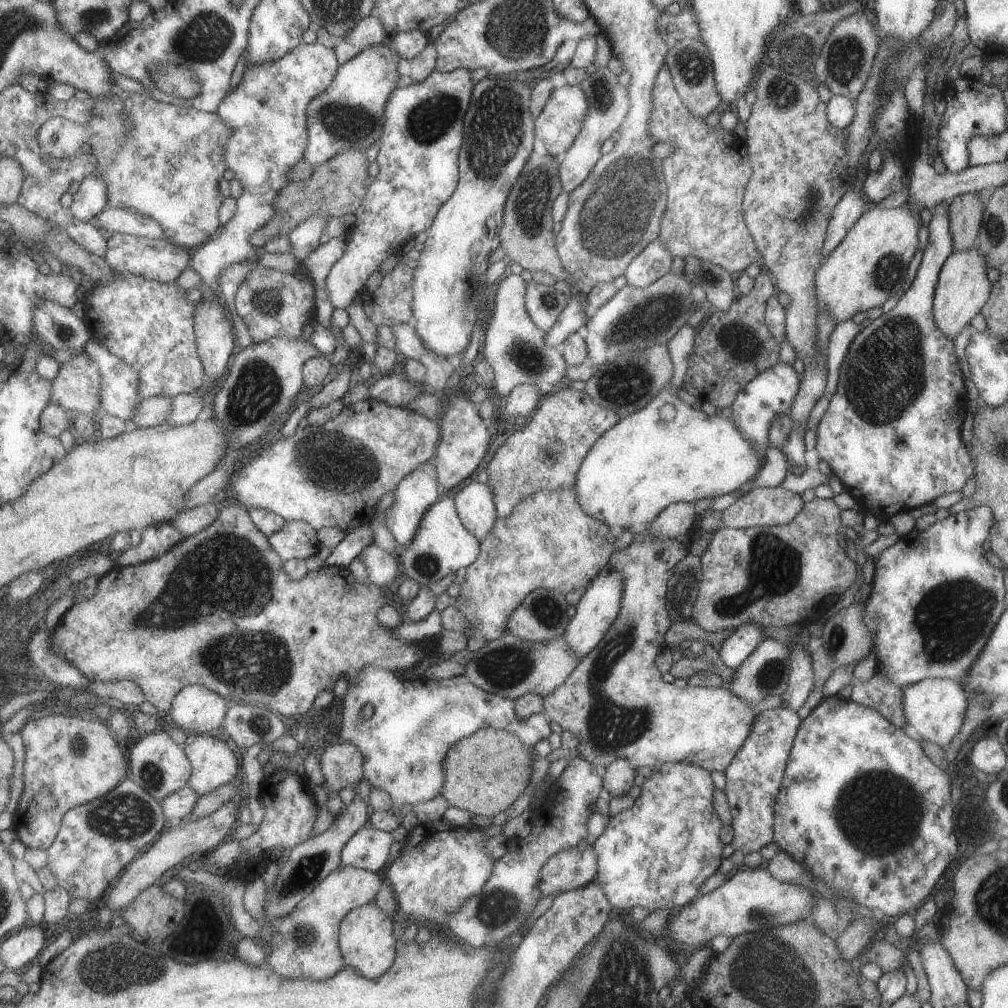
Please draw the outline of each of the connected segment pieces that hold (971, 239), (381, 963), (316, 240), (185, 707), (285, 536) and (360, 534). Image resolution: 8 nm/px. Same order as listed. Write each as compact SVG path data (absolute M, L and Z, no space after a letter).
M978 192L958 194L950 200L948 227L953 251L966 251L975 246L983 209Z
M376 901L350 910L343 919L340 938L346 964L355 967L367 978L383 976L394 965L398 956L398 939L393 930L395 919L396 917L383 910Z
M309 217L303 221L290 235L291 244L290 255L296 258L302 265L320 246L321 234L323 234L323 221L328 222L323 217Z
M189 685L175 697L171 718L185 733L220 733L228 713L222 694L203 685Z
M288 521L279 532L270 536L270 544L279 553L279 556L287 562L291 559L306 559L319 553L321 544L318 537L318 530L313 528L307 521Z
M368 524L357 526L347 532L345 540L333 548L331 556L325 560L325 565L347 567L351 560L360 554L362 549L373 543L373 533Z

